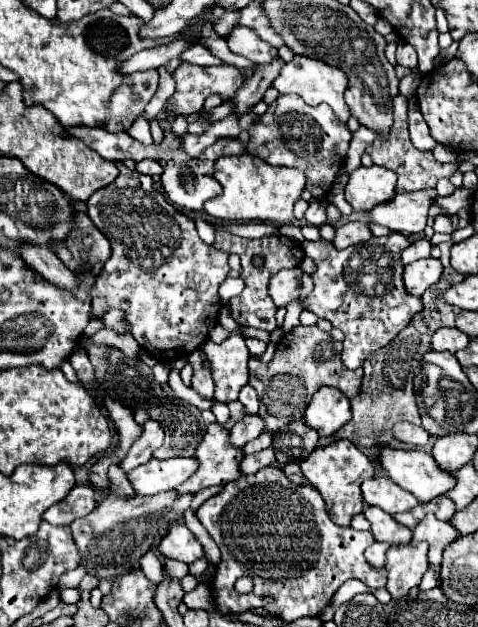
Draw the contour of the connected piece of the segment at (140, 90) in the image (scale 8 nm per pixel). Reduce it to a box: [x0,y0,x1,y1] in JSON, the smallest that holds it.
[101,69,159,133]

